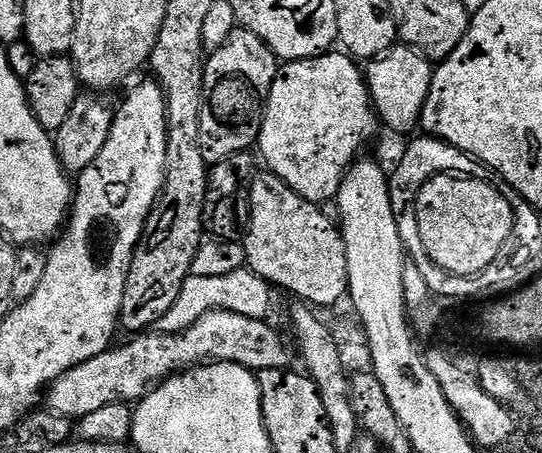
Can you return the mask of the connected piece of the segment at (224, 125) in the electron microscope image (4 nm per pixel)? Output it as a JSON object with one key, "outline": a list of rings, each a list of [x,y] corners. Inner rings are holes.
{"outline":[[[243,28],[232,30],[226,44],[207,55],[204,83],[200,89],[198,144],[208,164],[234,158],[257,145],[264,119],[264,104],[268,101],[277,73],[275,52],[254,36],[254,32]]]}

